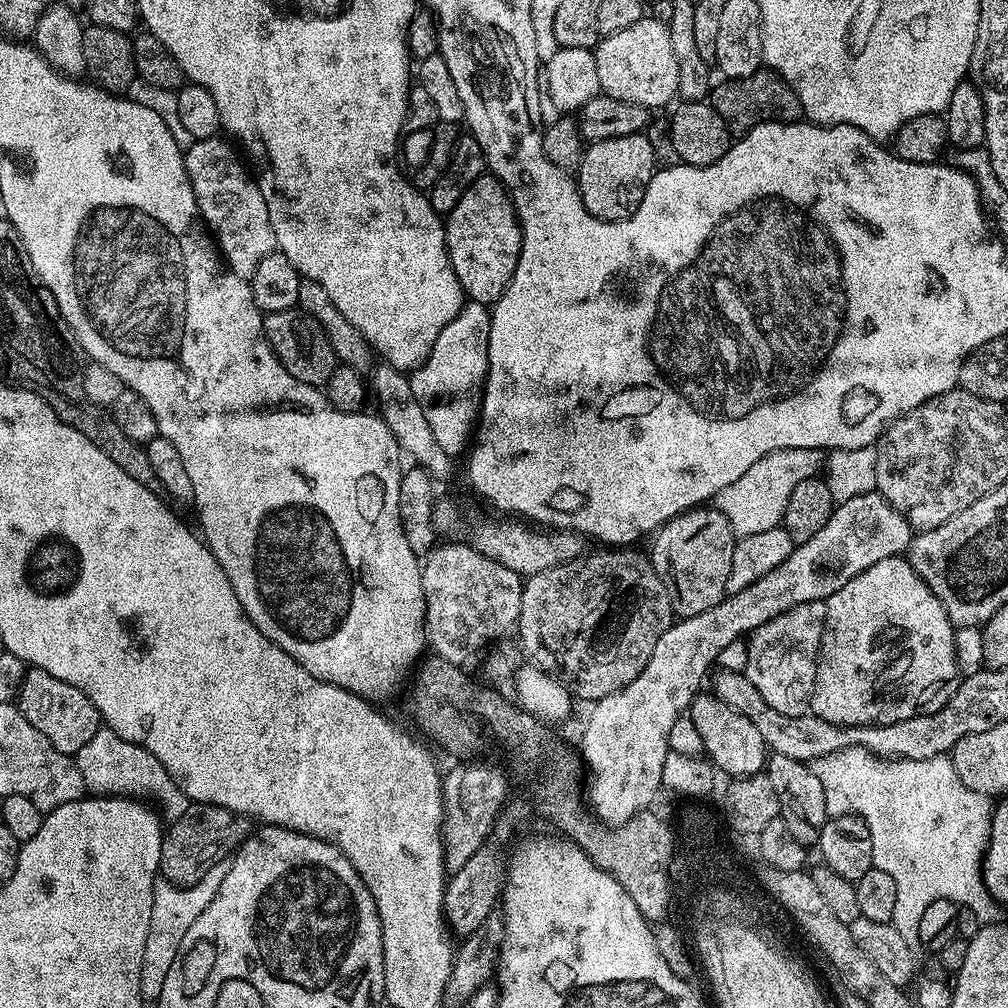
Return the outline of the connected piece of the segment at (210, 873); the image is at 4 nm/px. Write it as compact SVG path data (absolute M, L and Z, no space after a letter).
M229 861L215 863L207 871L205 878L192 885L191 888L178 890L172 900L172 904L164 904L160 894L153 895L152 909L150 910L150 926L146 934L146 946L142 950L142 974L140 975L140 991L144 993L149 1001L156 1001L160 997L162 985L166 980L166 972L177 957L178 947L181 946L182 938L186 931L194 924L198 915L202 914L206 906L213 901L218 892L223 878L229 873Z

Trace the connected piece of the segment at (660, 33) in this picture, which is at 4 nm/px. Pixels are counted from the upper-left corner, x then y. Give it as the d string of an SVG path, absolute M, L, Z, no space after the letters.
M645 18L609 36L600 36L594 55L600 91L605 96L655 110L677 95L677 62L667 24Z

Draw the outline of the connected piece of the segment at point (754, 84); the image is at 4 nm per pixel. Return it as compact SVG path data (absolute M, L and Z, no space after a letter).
M761 70L737 80L725 79L720 83L724 84L711 89L710 103L733 133L749 132L759 124L795 124L804 116L804 106L796 97L796 91L771 70Z

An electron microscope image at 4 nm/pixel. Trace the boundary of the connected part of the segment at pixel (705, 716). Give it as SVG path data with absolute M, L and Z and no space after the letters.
M698 694L692 700L690 715L694 726L702 734L704 752L714 758L714 764L721 773L724 772L728 778L739 778L742 776L758 776L766 768L766 745L762 734L754 727L754 722L738 710L726 706L715 694L709 695L709 700L704 694Z

